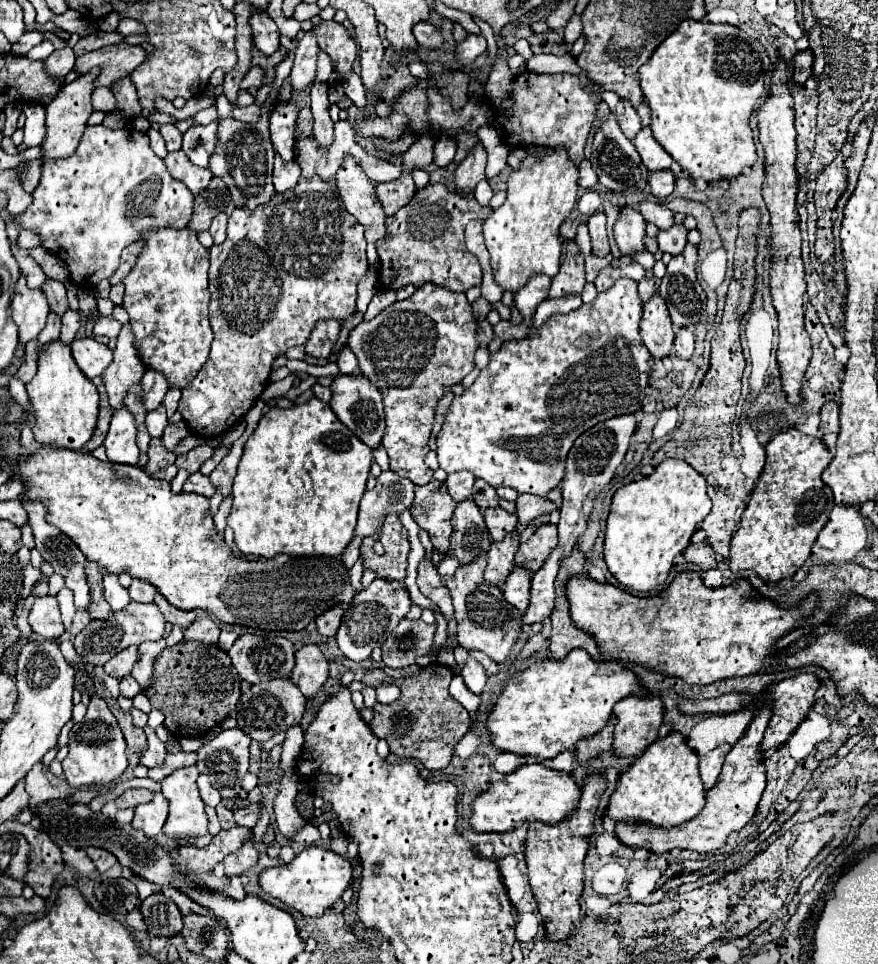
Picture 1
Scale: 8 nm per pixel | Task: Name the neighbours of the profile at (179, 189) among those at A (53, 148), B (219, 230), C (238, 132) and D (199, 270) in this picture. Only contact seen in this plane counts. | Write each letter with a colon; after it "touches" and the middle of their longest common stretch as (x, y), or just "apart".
A: touches (73, 153)
B: apart
C: apart
D: touches (164, 228)

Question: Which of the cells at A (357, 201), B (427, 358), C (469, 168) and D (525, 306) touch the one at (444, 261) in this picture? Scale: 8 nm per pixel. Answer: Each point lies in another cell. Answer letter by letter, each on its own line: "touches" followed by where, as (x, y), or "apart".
A: touches (386, 231)
B: touches (441, 286)
C: touches (462, 194)
D: apart

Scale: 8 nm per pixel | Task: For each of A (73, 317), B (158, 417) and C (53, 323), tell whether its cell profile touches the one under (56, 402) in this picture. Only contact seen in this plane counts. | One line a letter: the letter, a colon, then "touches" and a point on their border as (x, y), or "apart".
A: touches (63, 343)
B: apart
C: touches (47, 345)

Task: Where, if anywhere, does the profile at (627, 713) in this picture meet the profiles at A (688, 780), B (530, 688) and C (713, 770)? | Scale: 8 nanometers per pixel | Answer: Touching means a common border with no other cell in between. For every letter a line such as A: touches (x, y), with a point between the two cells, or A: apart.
A: touches (650, 744)
B: touches (626, 698)
C: apart

